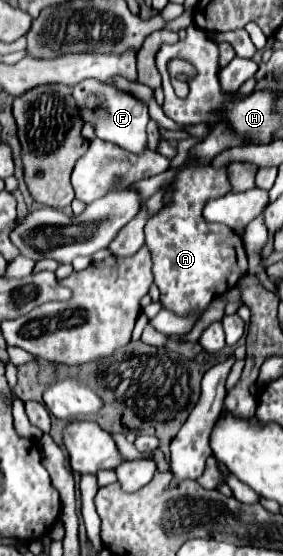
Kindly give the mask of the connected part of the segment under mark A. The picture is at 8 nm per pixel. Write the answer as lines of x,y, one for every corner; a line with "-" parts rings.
191,166
179,172
173,184
173,200
147,222
145,242
153,256
153,276
157,288
161,290
163,308
183,316
187,312
207,308
215,296
231,290
247,272
247,254
243,240
231,228
223,224
209,224
201,216
207,200
229,192
225,168
213,170
211,166

